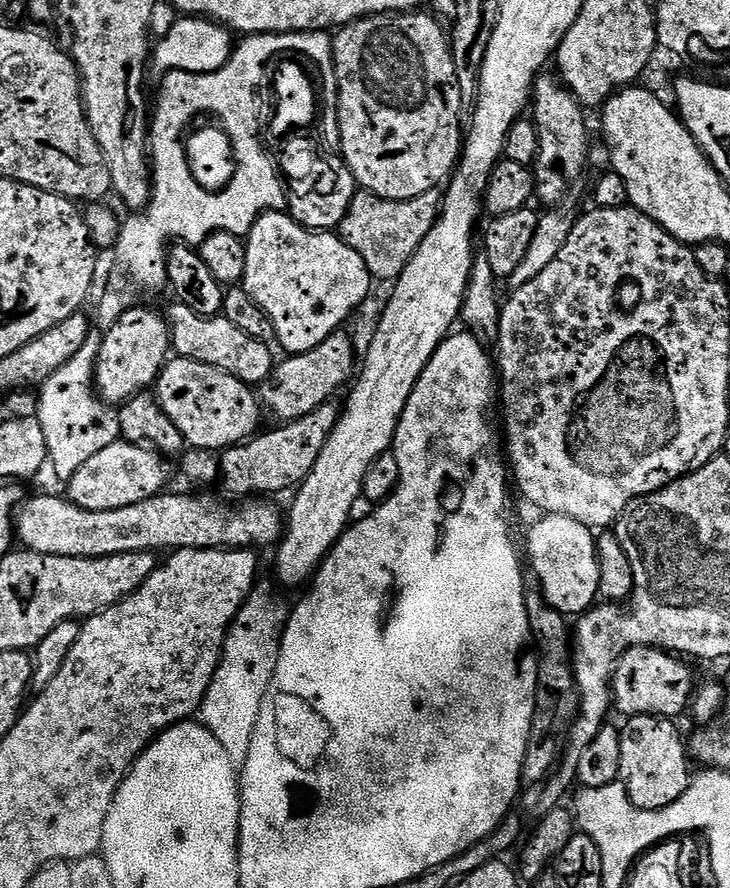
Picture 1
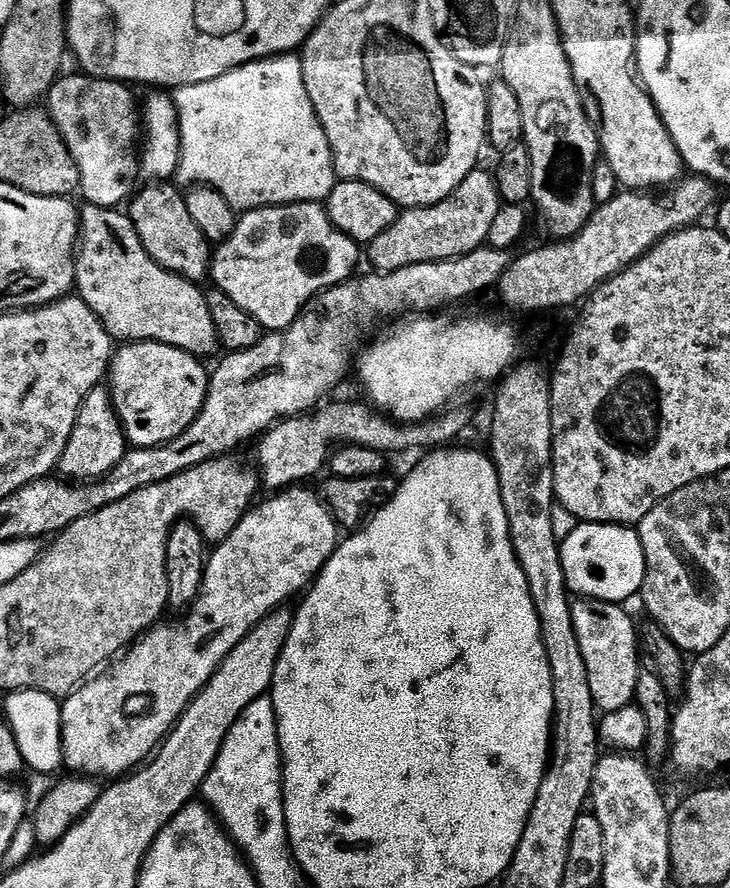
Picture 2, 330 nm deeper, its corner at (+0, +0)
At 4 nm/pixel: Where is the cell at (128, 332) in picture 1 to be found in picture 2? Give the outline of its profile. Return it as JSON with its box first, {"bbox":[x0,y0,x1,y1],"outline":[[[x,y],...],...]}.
{"bbox":[58,386,125,478],"outline":[[[104,386],[92,388],[90,394],[86,394],[78,418],[74,422],[70,442],[58,465],[59,471],[68,478],[102,478],[124,457],[125,451],[124,426],[116,414],[116,407],[112,405],[111,391]]]}

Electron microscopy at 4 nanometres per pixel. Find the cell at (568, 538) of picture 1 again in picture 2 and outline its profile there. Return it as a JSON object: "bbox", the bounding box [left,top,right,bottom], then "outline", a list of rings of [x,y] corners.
{"bbox":[560,523,644,605],"outline":[[[577,523],[576,529],[563,537],[560,557],[569,593],[576,598],[623,605],[628,602],[624,600],[635,597],[644,584],[644,551],[639,531],[632,526]]]}

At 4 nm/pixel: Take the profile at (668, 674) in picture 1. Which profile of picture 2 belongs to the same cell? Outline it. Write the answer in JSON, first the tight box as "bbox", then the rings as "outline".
{"bbox":[572,598,642,713],"outline":[[[583,598],[577,599],[572,605],[572,617],[574,618],[574,630],[578,634],[578,646],[582,646],[582,658],[586,661],[586,674],[590,678],[590,694],[594,694],[594,702],[596,703],[597,709],[601,713],[613,712],[614,710],[622,710],[623,708],[629,707],[635,701],[636,698],[636,687],[638,686],[639,674],[642,671],[642,665],[640,665],[640,656],[642,660],[642,648],[638,643],[638,624],[628,617],[627,607],[611,604],[605,600],[586,600]]]}

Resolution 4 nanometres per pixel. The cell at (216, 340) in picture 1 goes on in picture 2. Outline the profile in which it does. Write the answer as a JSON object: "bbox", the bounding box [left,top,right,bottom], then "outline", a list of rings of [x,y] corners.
{"bbox":[75,204,221,358],"outline":[[[88,204],[83,211],[80,212],[80,231],[82,235],[78,240],[78,255],[76,258],[76,282],[75,291],[78,293],[79,299],[86,302],[86,306],[90,306],[90,310],[94,310],[94,314],[102,322],[105,330],[112,335],[113,341],[116,342],[151,342],[154,344],[169,344],[178,350],[188,352],[191,356],[197,358],[205,358],[204,356],[212,356],[215,352],[221,351],[220,339],[218,338],[218,330],[214,330],[214,318],[210,318],[210,306],[205,289],[199,283],[191,280],[183,280],[178,274],[174,274],[170,270],[166,270],[162,266],[158,266],[158,262],[154,262],[147,254],[142,246],[142,242],[138,238],[138,230],[134,230],[131,215],[125,214],[116,208],[100,208],[98,205]]]}

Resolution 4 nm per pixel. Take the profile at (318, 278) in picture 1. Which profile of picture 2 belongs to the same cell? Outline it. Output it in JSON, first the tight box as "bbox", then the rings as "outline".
{"bbox":[210,203,362,332],"outline":[[[319,203],[281,204],[245,211],[236,221],[234,234],[212,253],[210,280],[222,289],[246,314],[254,314],[268,332],[283,332],[300,317],[300,311],[327,288],[353,279],[356,263],[362,260],[362,248],[332,224]]]}

